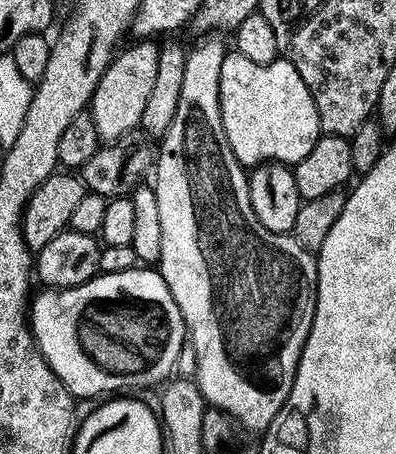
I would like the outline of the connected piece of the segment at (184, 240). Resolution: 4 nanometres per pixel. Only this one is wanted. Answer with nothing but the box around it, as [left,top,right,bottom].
[152,38,318,434]

